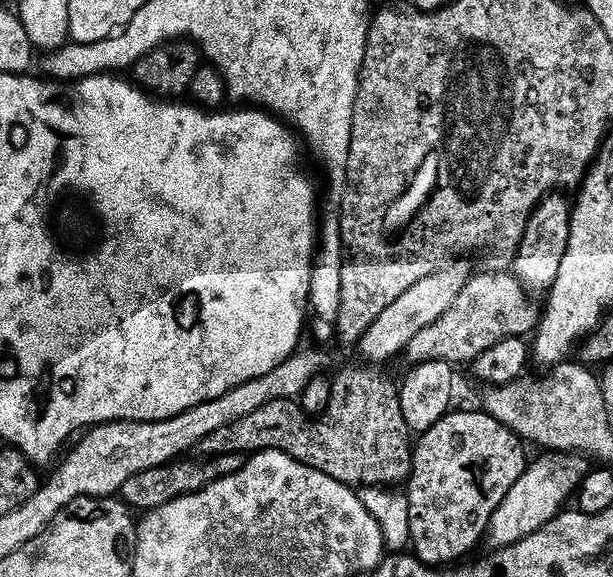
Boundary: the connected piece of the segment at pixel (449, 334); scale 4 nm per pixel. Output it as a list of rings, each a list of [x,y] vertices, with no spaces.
[[[482,273],[469,278],[458,298],[446,309],[445,315],[439,316],[434,323],[423,331],[418,331],[414,339],[410,341],[404,352],[404,359],[410,362],[411,366],[421,365],[423,362],[445,361],[451,365],[458,363],[471,364],[478,355],[489,347],[494,347],[497,342],[504,338],[529,336],[535,332],[540,321],[541,310],[539,304],[532,303],[527,295],[524,286],[512,273]]]

